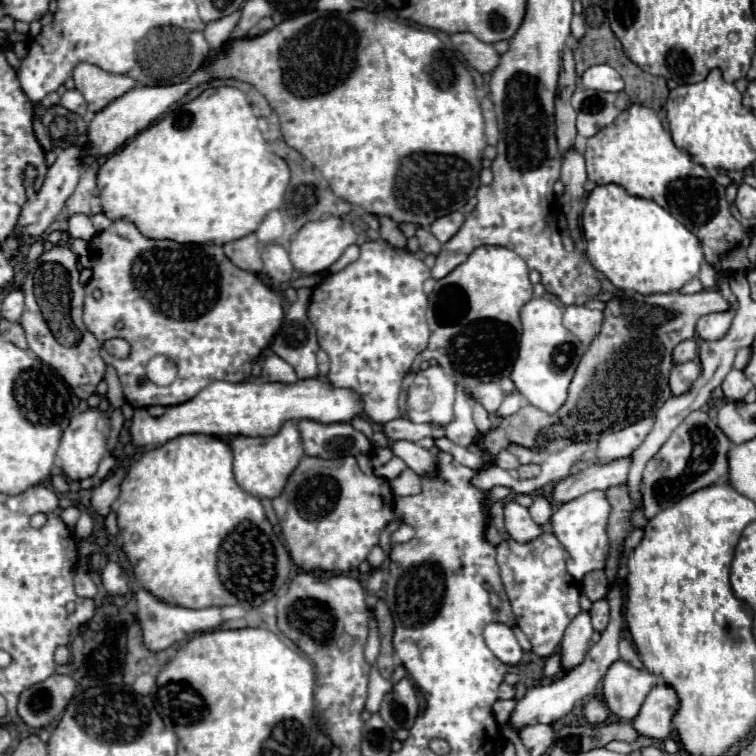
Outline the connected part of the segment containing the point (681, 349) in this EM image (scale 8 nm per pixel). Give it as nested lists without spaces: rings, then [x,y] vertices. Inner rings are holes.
[[[696,339],[682,341],[682,343],[676,345],[676,349],[674,349],[674,363],[690,361],[690,359],[696,357],[696,353],[698,353],[698,343],[696,343]]]

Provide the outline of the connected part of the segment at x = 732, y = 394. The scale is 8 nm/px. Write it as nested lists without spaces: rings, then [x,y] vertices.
[[[732,369],[732,371],[726,375],[724,383],[722,383],[722,391],[724,391],[724,395],[730,397],[730,399],[742,399],[752,387],[754,387],[752,381],[750,381],[742,371],[738,371],[738,369]]]

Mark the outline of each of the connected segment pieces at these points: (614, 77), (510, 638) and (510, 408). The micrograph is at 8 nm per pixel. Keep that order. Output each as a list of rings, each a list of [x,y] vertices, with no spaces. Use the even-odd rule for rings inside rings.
[[[610,65],[590,67],[582,75],[582,83],[584,83],[584,87],[596,89],[596,91],[622,91],[624,89],[624,81],[622,81],[620,73],[616,73],[616,69],[612,69]]]
[[[490,623],[484,629],[484,639],[488,649],[504,663],[504,665],[518,665],[522,659],[522,647],[516,641],[516,635],[510,627],[502,623]]]
[[[512,393],[512,395],[508,395],[504,401],[502,401],[502,405],[498,407],[498,411],[496,411],[496,417],[510,417],[512,413],[516,413],[520,407],[522,407],[522,395],[520,393]]]

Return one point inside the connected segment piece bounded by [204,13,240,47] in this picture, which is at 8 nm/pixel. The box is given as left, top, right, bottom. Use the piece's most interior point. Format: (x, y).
(217, 32)

